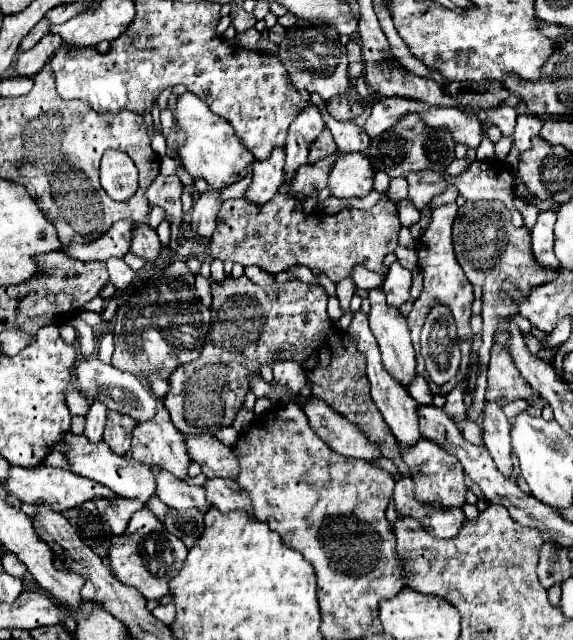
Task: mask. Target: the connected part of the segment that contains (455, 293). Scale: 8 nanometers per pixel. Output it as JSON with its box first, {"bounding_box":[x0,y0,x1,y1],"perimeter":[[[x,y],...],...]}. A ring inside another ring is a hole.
{"bounding_box":[407,203,473,397],"perimeter":[[[449,203],[449,205],[443,205],[443,207],[433,209],[433,213],[431,213],[431,223],[429,223],[427,231],[423,231],[423,235],[419,237],[419,245],[421,245],[421,247],[415,247],[415,249],[417,249],[417,255],[419,255],[419,267],[421,267],[421,271],[425,273],[425,285],[423,285],[421,297],[413,303],[413,309],[411,309],[411,312],[407,316],[411,339],[413,339],[413,349],[415,349],[415,353],[417,353],[417,373],[423,375],[423,377],[429,381],[431,393],[433,393],[433,395],[441,395],[441,397],[445,397],[453,387],[457,387],[457,383],[461,383],[461,381],[465,379],[467,369],[469,369],[469,353],[471,353],[471,345],[473,345],[473,339],[471,339],[471,337],[473,337],[473,331],[471,331],[471,327],[469,327],[471,303],[473,303],[473,285],[469,283],[469,279],[465,279],[465,273],[461,271],[461,265],[457,263],[455,253],[453,253],[452,229],[453,221],[455,221],[456,216],[457,205],[455,205],[455,203]],[[435,301],[453,307],[453,319],[455,319],[455,325],[457,325],[457,341],[459,341],[459,347],[461,347],[461,367],[459,367],[459,371],[457,371],[457,379],[451,379],[451,381],[445,383],[445,385],[435,385],[435,383],[429,379],[427,369],[423,369],[423,355],[421,355],[421,343],[419,343],[419,333],[421,333],[425,315],[427,315],[429,307],[431,307]]]}

